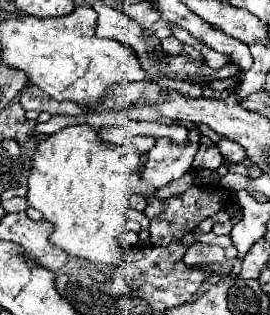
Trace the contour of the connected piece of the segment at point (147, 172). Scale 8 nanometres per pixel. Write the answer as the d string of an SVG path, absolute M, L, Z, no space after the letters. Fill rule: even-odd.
M198 127L188 129L188 143L184 147L172 143L168 137L160 137L154 149L148 153L148 161L140 171L142 179L148 185L160 189L170 181L182 177L186 171L192 169L192 161L198 151L200 137L202 133Z

